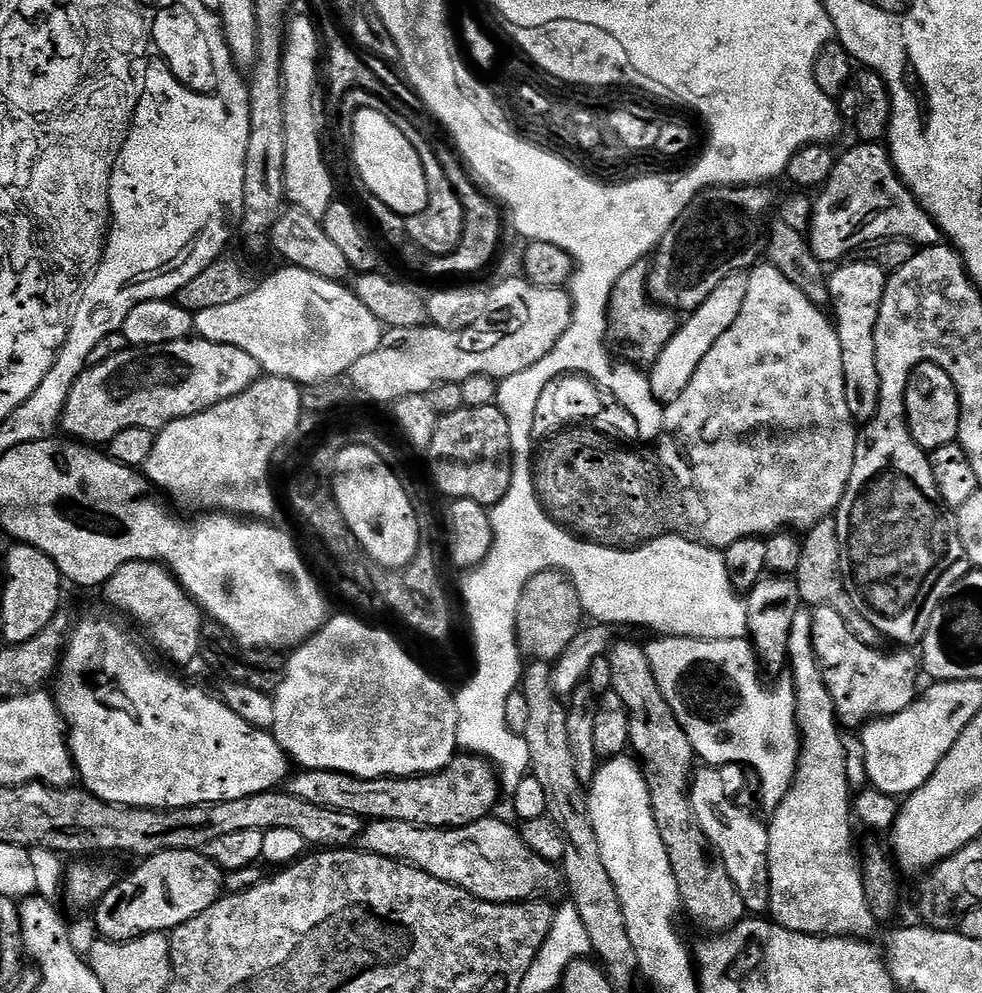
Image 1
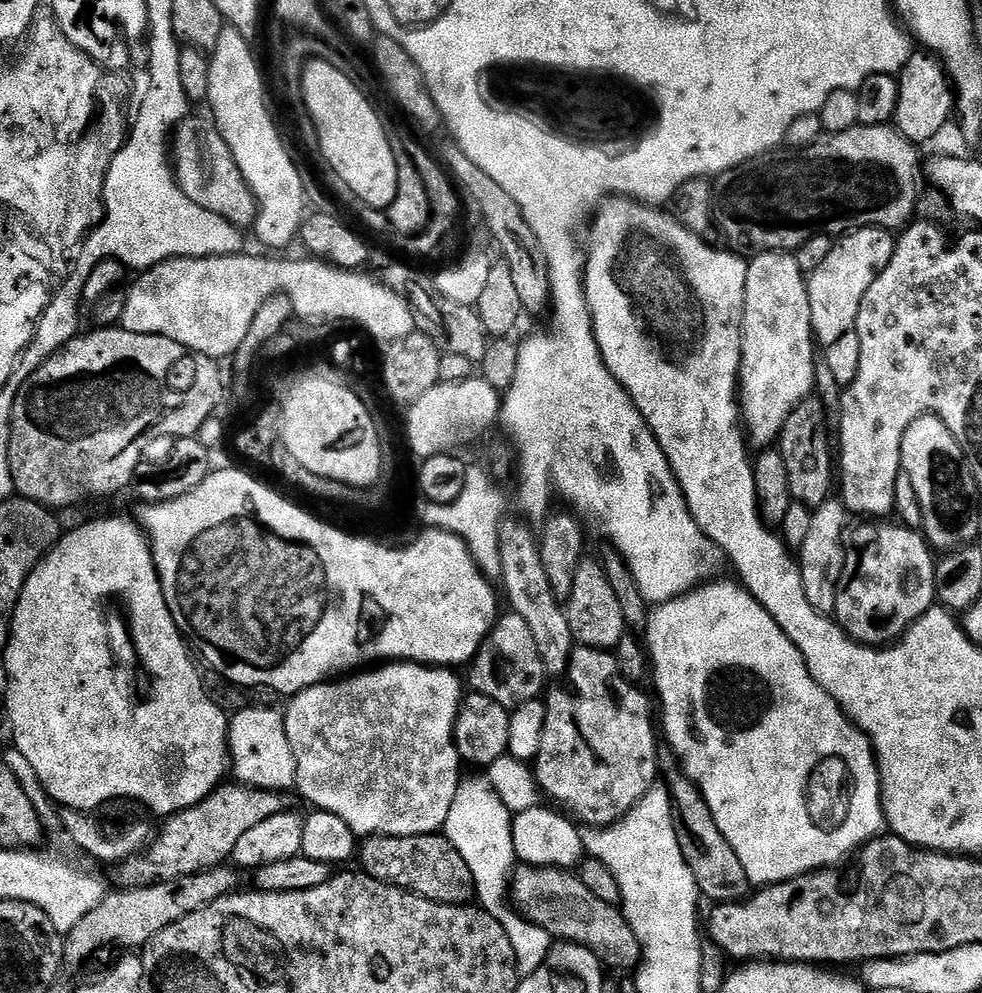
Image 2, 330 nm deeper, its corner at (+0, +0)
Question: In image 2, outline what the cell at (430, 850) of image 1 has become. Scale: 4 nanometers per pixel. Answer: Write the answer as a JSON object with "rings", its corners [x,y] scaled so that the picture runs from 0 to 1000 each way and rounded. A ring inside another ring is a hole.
{"rings":[[[530,872],[519,887],[519,906],[535,926],[552,933],[562,942],[563,948],[588,951],[601,957],[611,966],[616,976],[651,976],[654,960],[652,950],[635,926],[634,917],[617,912],[602,896],[593,892],[586,877],[572,874],[543,874]]]}

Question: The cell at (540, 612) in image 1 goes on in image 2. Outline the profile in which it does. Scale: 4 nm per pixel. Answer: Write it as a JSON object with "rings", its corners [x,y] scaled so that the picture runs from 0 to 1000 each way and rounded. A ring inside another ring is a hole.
{"rings":[[[518,615],[506,623],[493,645],[493,650],[485,658],[479,676],[481,678],[477,685],[481,688],[480,696],[486,701],[503,703],[503,707],[518,715],[526,713],[537,705],[547,704],[555,696],[556,678],[552,671],[552,659],[548,657],[548,647],[544,645],[539,627],[526,616]]]}

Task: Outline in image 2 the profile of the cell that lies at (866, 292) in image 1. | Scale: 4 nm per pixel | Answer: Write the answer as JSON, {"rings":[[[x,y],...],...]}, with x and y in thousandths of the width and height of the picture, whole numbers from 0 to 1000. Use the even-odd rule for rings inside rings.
{"rings":[[[874,230],[854,239],[837,268],[822,279],[827,336],[837,355],[837,364],[845,369],[850,384],[856,389],[868,387],[870,381],[874,381],[874,312],[878,300],[882,300],[882,292],[890,288],[894,276],[902,272],[906,260],[912,255],[912,243],[913,239],[905,231]]]}

